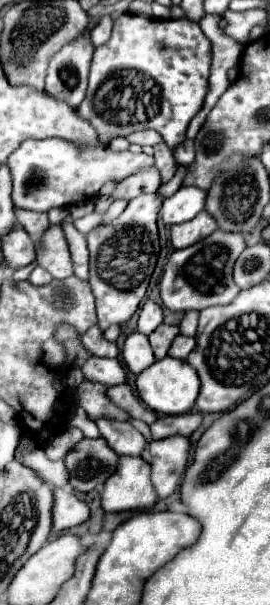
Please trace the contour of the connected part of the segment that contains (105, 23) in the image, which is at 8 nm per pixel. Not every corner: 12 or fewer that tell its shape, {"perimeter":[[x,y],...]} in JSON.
{"perimeter":[[103,16],[91,32],[95,46],[105,44],[111,36],[111,16]]}

